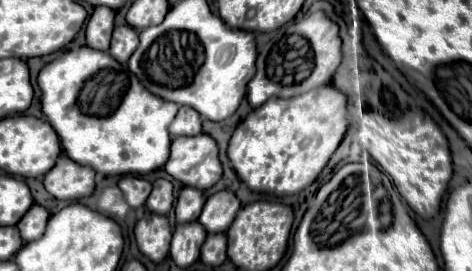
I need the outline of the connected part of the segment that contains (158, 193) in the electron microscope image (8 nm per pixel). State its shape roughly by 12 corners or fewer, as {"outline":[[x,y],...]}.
{"outline":[[154,183],[146,209],[154,215],[168,215],[174,203],[172,183]]}

